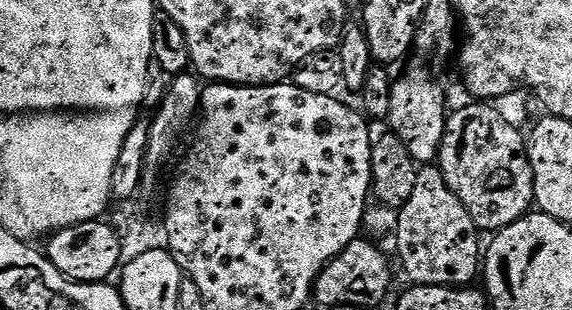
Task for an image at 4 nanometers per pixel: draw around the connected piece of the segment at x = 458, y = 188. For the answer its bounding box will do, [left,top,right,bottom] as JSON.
[437,101,534,233]

